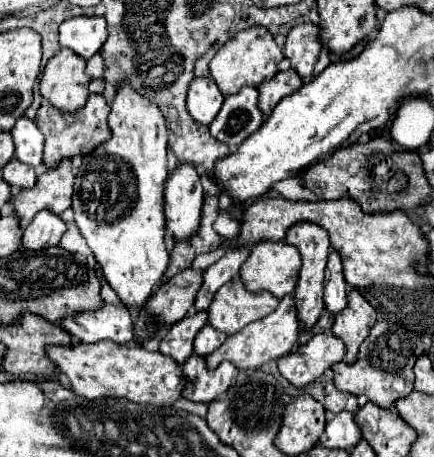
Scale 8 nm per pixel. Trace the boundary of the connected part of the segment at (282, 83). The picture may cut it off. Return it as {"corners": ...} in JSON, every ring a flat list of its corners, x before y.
{"corners":[[287,69,287,71,279,71,271,81,265,81,257,87,259,91,259,109,269,115,273,111,273,107,287,95,295,93,299,87,303,85,301,77,295,75,295,71]]}

